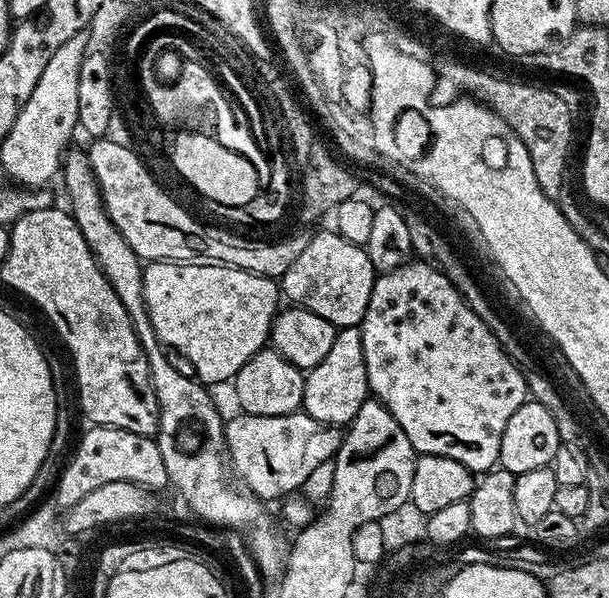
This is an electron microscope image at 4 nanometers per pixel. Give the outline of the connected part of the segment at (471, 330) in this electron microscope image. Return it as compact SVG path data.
M407 262L396 270L375 275L372 294L368 298L368 310L364 310L364 318L360 325L362 329L362 345L364 346L364 366L368 374L369 395L381 402L386 409L400 422L400 430L408 434L408 442L412 442L415 453L424 456L443 456L456 458L468 470L475 474L485 474L498 464L500 442L504 438L504 426L508 426L508 418L520 410L520 406L528 399L528 387L520 369L514 364L502 348L500 342L493 336L493 332L466 305L466 299L457 292L456 286L439 270L434 270L423 262Z

